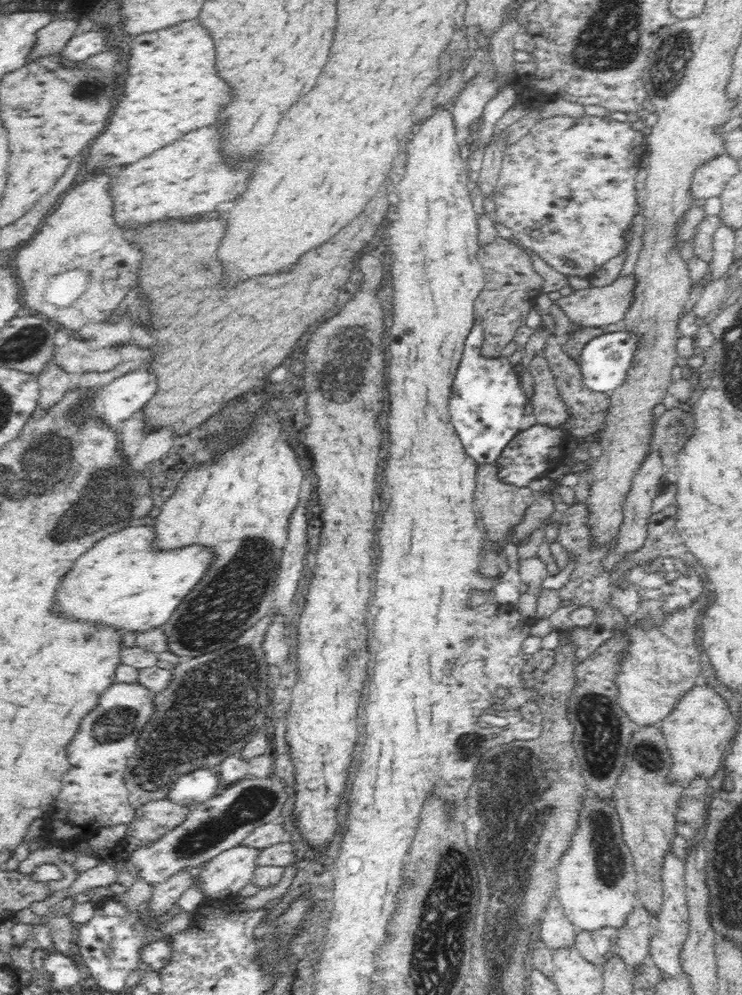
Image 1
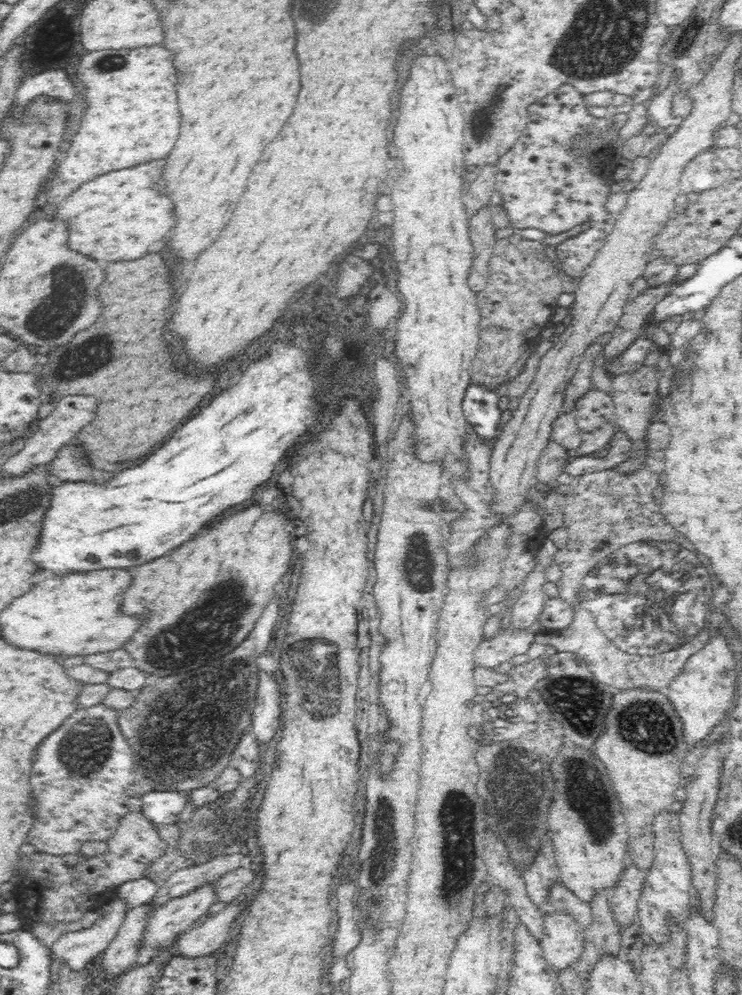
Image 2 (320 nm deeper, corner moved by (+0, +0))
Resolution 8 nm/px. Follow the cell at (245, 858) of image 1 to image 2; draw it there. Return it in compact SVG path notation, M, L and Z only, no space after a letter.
M208 882L204 886L197 888L194 892L188 892L184 896L172 898L162 906L157 907L148 917L145 929L144 938L142 938L142 948L138 952L137 966L145 966L151 963L152 958L159 954L160 948L173 951L173 947L180 933L188 931L192 926L196 925L196 920L202 914L209 912L210 906L216 902L217 898L213 883Z

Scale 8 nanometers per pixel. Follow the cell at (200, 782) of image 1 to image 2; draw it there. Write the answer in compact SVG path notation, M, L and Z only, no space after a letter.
M168 790L164 792L152 791L141 797L141 813L150 822L163 826L168 823L178 823L179 814L189 801L187 792Z

